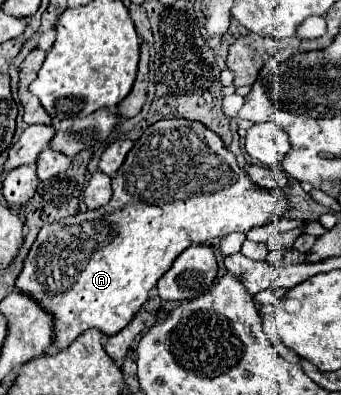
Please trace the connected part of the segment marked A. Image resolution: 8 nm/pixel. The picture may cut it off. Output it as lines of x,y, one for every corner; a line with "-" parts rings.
166,118
166,120
158,120
158,122
154,122
152,126
148,126
148,128
142,132
138,144
134,144
134,148
128,152
128,156
126,156
126,160
124,160
124,166
120,166
120,170
118,170
116,176
112,178
112,190
114,190
114,194
112,194
110,202
108,202
104,208
80,212
80,214
70,216
70,218
64,218
64,220
60,220
60,222
46,224
46,226
40,230
36,242
32,244
32,248
30,248
26,260
24,260
24,270
20,272
20,276
18,276
18,280
16,280
16,288
18,288
18,290
32,294
46,310
50,310
50,312
54,314
54,318
56,318
56,322
54,322
54,336
56,336
56,342
54,342
54,344
56,344
58,350
66,348
78,334
86,332
88,328
98,328
98,330
102,330
106,336
120,332
120,330
132,320
132,316
142,308
142,304
148,300
148,292
156,286
156,282
164,276
164,272
170,270
172,262
174,262
186,248
190,248
196,240
206,242
206,240
212,240
212,238
224,238
224,236
228,236
228,234
232,234
232,232
248,232
248,230
254,228
254,226
262,226
262,224
266,224
266,222
280,220
280,218
284,216
284,212
291,209
291,205
283,189
276,188
276,190
267,190
266,188
256,186
256,184
248,178
248,174
238,166
236,156
224,146
222,138
220,138
216,132
208,130
202,122
192,122
192,120
186,120
186,118

